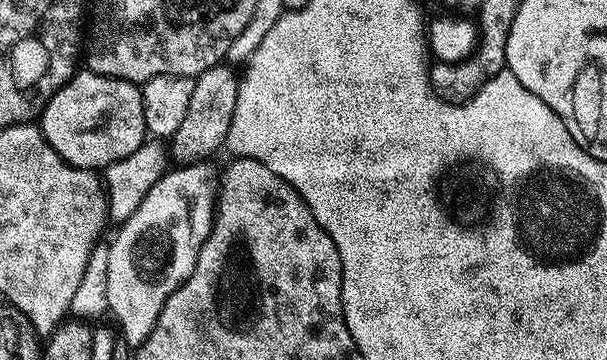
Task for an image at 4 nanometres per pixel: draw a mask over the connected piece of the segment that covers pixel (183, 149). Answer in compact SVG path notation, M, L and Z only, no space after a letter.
M219 64L208 68L194 79L188 112L184 115L180 128L176 128L176 132L168 140L170 154L178 166L191 166L213 159L213 154L225 147L228 128L232 124L232 112L236 112L239 79L239 75L233 74L229 69L233 70L229 65Z

